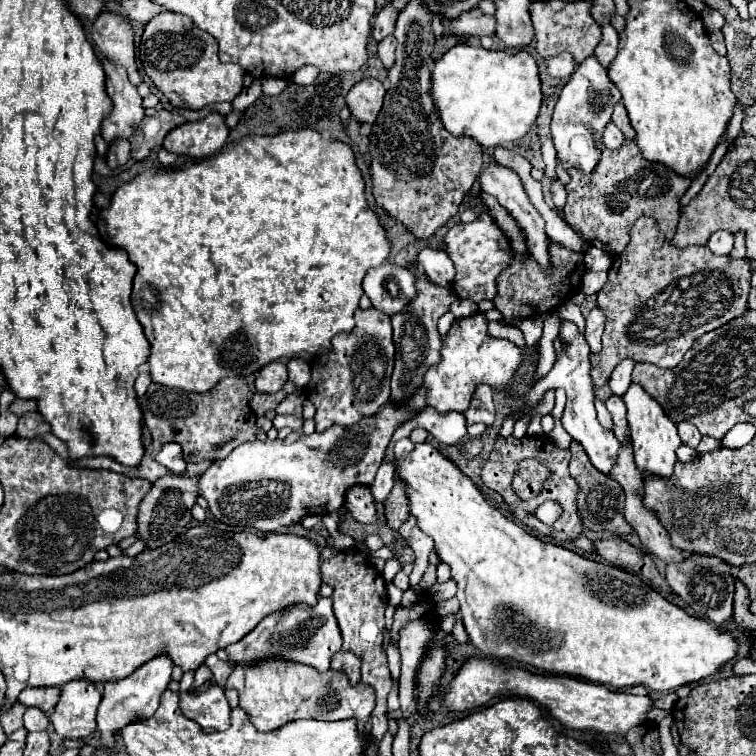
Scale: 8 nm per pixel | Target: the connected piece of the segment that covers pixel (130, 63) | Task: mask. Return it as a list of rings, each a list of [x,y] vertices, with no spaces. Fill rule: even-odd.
[[[103,11],[93,23],[89,37],[93,39],[97,51],[101,51],[105,59],[125,67],[125,71],[129,73],[129,81],[135,87],[143,83],[143,77],[135,61],[135,43],[133,43],[131,23],[125,17],[111,11]]]

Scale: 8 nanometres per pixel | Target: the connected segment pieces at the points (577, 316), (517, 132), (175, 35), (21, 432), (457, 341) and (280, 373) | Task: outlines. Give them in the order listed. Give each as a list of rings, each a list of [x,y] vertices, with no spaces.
[[[568,300],[558,307],[557,312],[561,320],[573,321],[579,327],[579,331],[582,333],[584,332],[585,318],[582,315],[579,306]]]
[[[457,43],[433,67],[433,99],[439,117],[453,135],[469,135],[483,147],[523,139],[539,117],[543,103],[539,67],[527,51],[487,51]]]
[[[163,11],[145,25],[139,59],[145,73],[175,107],[199,111],[209,103],[233,101],[243,89],[243,69],[239,65],[221,63],[217,51],[217,41],[209,33],[197,29],[187,15]]]
[[[29,411],[19,417],[15,435],[25,437],[25,439],[35,439],[37,435],[45,435],[49,431],[51,431],[51,425],[43,419],[43,415],[39,411]]]
[[[475,313],[465,319],[457,319],[447,337],[443,337],[443,361],[437,369],[429,369],[425,375],[425,407],[431,405],[439,413],[465,413],[471,397],[479,385],[489,385],[493,391],[511,397],[511,385],[523,365],[523,349],[507,339],[495,339],[487,333],[485,313]]]
[[[273,363],[265,365],[265,369],[259,371],[255,379],[255,387],[259,393],[277,393],[287,383],[287,367],[285,363]]]

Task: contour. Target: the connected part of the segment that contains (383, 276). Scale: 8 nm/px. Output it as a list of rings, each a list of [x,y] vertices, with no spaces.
[[[385,263],[377,269],[369,269],[363,281],[363,291],[375,309],[393,317],[417,297],[415,281],[417,275],[407,267]]]

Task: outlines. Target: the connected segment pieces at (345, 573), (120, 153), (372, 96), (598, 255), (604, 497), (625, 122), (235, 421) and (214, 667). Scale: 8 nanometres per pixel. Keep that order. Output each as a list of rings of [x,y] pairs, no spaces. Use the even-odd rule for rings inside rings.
[[[353,549],[347,553],[339,553],[337,557],[331,557],[321,563],[323,571],[323,583],[333,587],[333,609],[335,617],[341,627],[343,635],[343,649],[353,653],[355,657],[361,659],[361,679],[365,685],[375,689],[377,695],[377,705],[371,713],[371,733],[373,737],[381,739],[383,733],[387,731],[387,695],[391,691],[391,675],[387,667],[387,657],[381,649],[383,643],[383,627],[385,627],[385,607],[387,607],[387,589],[385,589],[385,579],[381,573],[373,569],[373,565],[365,563],[369,561],[361,551]]]
[[[117,141],[117,143],[113,143],[109,149],[115,149],[115,157],[117,157],[117,163],[119,163],[121,167],[125,167],[127,161],[131,159],[129,141]]]
[[[363,79],[347,93],[347,107],[361,123],[375,123],[383,107],[385,87],[379,79]]]
[[[589,247],[589,251],[585,253],[585,267],[589,271],[607,273],[611,269],[611,265],[613,265],[613,257],[599,247]]]
[[[573,441],[571,453],[573,453],[573,457],[569,463],[569,473],[577,479],[579,489],[581,489],[577,495],[577,505],[579,505],[579,517],[583,521],[585,529],[595,531],[595,533],[611,533],[611,535],[619,535],[619,537],[629,535],[633,531],[633,527],[623,517],[625,491],[621,489],[621,485],[591,465],[585,449],[581,449],[581,443]]]
[[[617,103],[617,105],[615,105],[615,111],[613,111],[611,121],[623,131],[623,135],[625,135],[627,139],[631,139],[631,141],[635,139],[635,131],[633,131],[633,127],[631,127],[631,121],[629,121],[629,117],[627,117],[627,109],[625,109],[623,103]]]
[[[229,377],[209,393],[185,393],[151,383],[147,393],[139,399],[143,421],[151,437],[159,443],[177,441],[185,447],[185,461],[211,461],[227,457],[235,447],[247,441],[267,441],[267,433],[257,427],[255,415],[249,407],[251,387],[245,377]]]
[[[209,655],[209,657],[205,659],[205,665],[211,669],[217,685],[219,685],[219,687],[225,687],[227,679],[229,679],[229,675],[231,675],[231,671],[233,671],[233,667],[231,667],[229,663],[221,661],[217,655]]]

